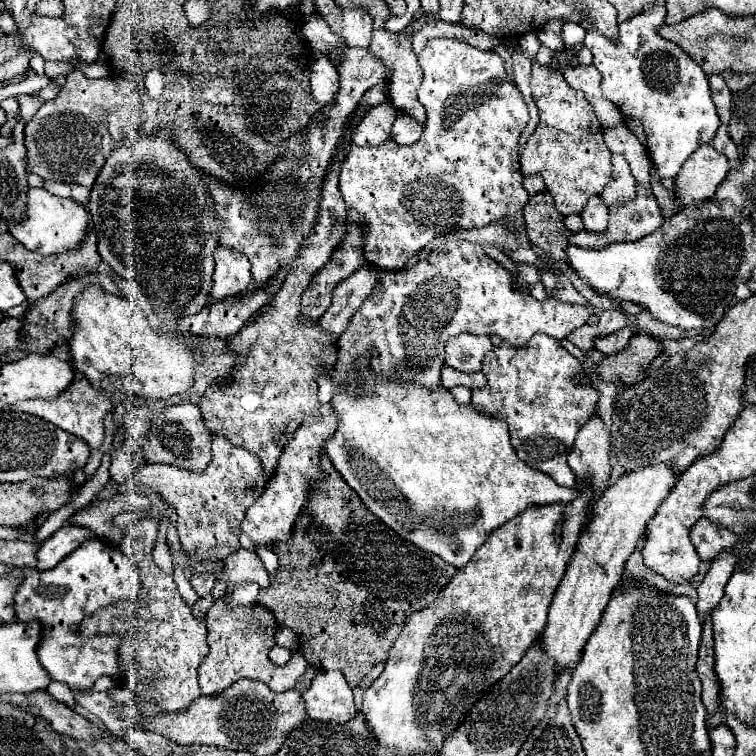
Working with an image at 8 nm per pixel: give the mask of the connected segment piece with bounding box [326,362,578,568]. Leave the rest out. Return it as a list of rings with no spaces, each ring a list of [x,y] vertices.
[[[360,362],[360,388],[364,388],[364,394],[374,396],[356,396],[352,390],[342,390],[332,398],[334,410],[340,414],[340,424],[334,438],[326,444],[328,458],[366,508],[388,528],[422,550],[440,556],[454,568],[464,568],[496,528],[528,506],[568,504],[578,496],[576,488],[558,486],[548,474],[530,468],[516,456],[506,422],[488,418],[472,406],[458,406],[450,390],[442,386],[430,392],[416,384],[382,382],[368,374],[366,362]]]

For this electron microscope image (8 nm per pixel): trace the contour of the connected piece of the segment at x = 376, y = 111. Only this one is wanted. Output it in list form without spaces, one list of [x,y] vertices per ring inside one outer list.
[[[390,102],[374,106],[362,118],[362,122],[356,126],[352,142],[360,144],[360,146],[378,146],[378,144],[382,144],[390,136],[390,128],[396,120],[396,114],[398,112]]]

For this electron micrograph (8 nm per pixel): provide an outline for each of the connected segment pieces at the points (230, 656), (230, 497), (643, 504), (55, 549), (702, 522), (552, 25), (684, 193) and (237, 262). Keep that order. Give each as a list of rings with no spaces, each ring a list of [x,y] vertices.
[[[218,598],[208,614],[206,614],[206,626],[208,626],[208,646],[210,646],[210,652],[208,656],[204,658],[204,662],[200,664],[198,668],[198,680],[200,680],[200,688],[202,688],[202,694],[218,694],[220,690],[226,690],[228,686],[232,686],[234,682],[238,682],[238,678],[252,678],[252,680],[260,680],[264,684],[270,686],[272,692],[288,692],[288,690],[294,690],[298,678],[306,672],[306,660],[301,652],[297,652],[292,658],[292,662],[288,662],[286,666],[276,666],[270,658],[268,658],[268,652],[272,650],[272,646],[276,644],[274,642],[274,634],[278,630],[278,622],[276,622],[276,616],[270,608],[266,606],[260,606],[260,604],[246,604],[246,606],[230,606],[226,598]]]
[[[224,436],[212,438],[212,460],[202,472],[180,470],[168,464],[146,464],[140,482],[152,490],[166,488],[166,502],[176,508],[178,536],[188,552],[200,558],[226,558],[240,548],[238,536],[246,510],[264,492],[270,472],[264,470],[256,454],[232,446]]]
[[[658,462],[646,468],[626,472],[594,502],[592,522],[586,526],[582,538],[576,544],[576,552],[554,594],[548,610],[548,622],[540,636],[540,646],[544,654],[554,658],[554,672],[558,676],[580,660],[586,640],[598,626],[600,616],[612,596],[612,590],[622,578],[628,556],[634,552],[636,542],[646,532],[648,520],[656,514],[660,502],[668,498],[676,482],[676,468],[670,462]]]
[[[64,524],[60,530],[56,530],[56,534],[52,534],[48,540],[44,540],[40,544],[38,550],[38,568],[40,570],[48,570],[54,568],[64,556],[68,556],[70,552],[74,552],[82,542],[96,538],[92,534],[92,530],[84,528],[84,526],[76,526],[76,524]]]
[[[700,518],[690,530],[690,540],[702,560],[714,560],[722,550],[730,550],[738,538],[740,536],[706,518]]]
[[[548,22],[542,30],[538,30],[538,40],[542,40],[542,44],[552,50],[560,50],[564,46],[560,38],[560,28],[562,22]]]
[[[712,144],[700,146],[700,150],[696,150],[692,158],[684,162],[680,174],[674,178],[674,194],[680,206],[696,204],[712,196],[726,178],[728,170],[730,160],[724,158],[724,154],[720,154]]]
[[[218,246],[214,252],[215,268],[210,296],[214,300],[224,300],[238,296],[248,290],[252,276],[250,276],[250,262],[236,250]]]

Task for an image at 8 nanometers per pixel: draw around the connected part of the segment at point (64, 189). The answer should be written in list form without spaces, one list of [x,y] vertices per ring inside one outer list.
[[[44,180],[44,188],[46,188],[50,194],[56,194],[56,196],[70,196],[70,186],[68,186],[68,184],[62,184],[62,182]]]

